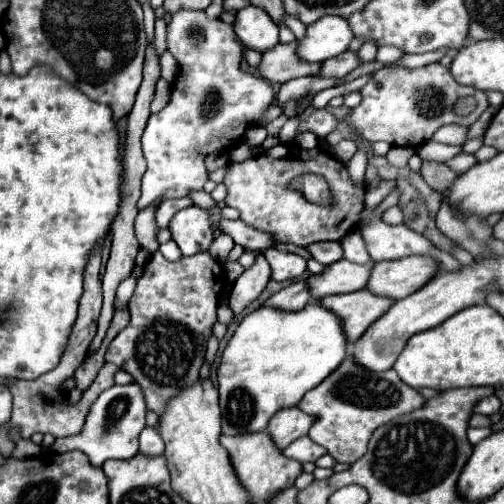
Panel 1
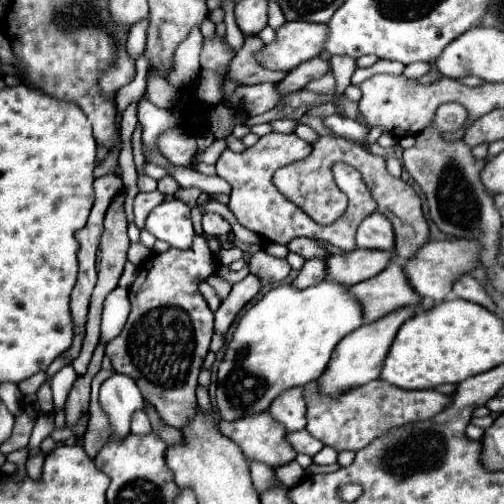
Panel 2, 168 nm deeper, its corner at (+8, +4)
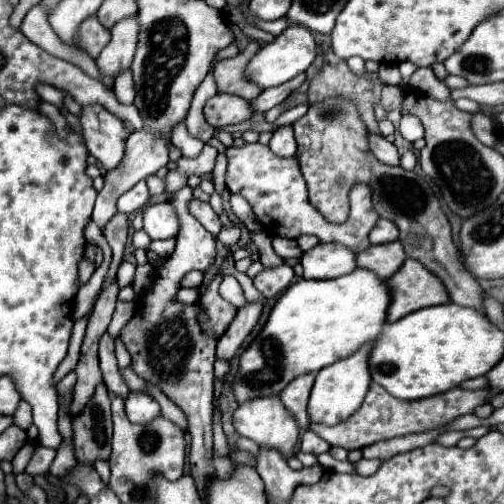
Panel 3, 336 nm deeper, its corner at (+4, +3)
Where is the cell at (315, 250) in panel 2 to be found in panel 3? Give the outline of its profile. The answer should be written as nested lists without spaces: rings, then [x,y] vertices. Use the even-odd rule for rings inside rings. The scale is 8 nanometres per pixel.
[[[272,236],[272,248],[280,258],[300,258],[302,256],[296,240],[292,240],[292,238]]]

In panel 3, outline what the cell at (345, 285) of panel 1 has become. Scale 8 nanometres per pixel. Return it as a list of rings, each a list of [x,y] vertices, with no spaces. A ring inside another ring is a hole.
[[[400,240],[388,244],[376,244],[358,254],[358,266],[376,272],[380,278],[392,278],[406,260],[406,252]]]

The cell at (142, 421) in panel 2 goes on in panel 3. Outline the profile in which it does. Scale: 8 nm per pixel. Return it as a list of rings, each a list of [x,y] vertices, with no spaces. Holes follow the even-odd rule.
[[[130,392],[126,398],[126,416],[134,424],[148,424],[160,414],[160,404],[146,392]]]

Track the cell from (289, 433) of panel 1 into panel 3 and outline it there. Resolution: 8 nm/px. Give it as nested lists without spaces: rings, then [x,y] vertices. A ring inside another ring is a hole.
[[[308,372],[308,374],[302,374],[298,376],[296,380],[292,380],[284,392],[280,394],[284,406],[296,416],[300,428],[308,428],[308,412],[306,412],[306,406],[308,406],[308,398],[310,398],[310,390],[312,390],[312,384],[314,384],[314,372]]]

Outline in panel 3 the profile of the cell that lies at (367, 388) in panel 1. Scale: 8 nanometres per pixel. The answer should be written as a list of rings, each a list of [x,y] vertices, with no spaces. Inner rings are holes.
[[[370,384],[368,394],[364,398],[364,404],[360,406],[360,410],[354,416],[350,416],[348,420],[336,424],[336,426],[312,424],[310,428],[320,438],[324,438],[330,446],[340,446],[340,448],[346,448],[346,450],[354,450],[354,448],[370,446],[370,444],[380,442],[380,440],[390,440],[390,438],[398,438],[398,436],[406,436],[406,434],[418,434],[418,432],[430,432],[430,430],[448,426],[458,416],[472,414],[474,408],[478,408],[482,404],[488,404],[490,398],[492,398],[490,388],[484,388],[484,390],[454,388],[454,390],[448,390],[444,394],[424,398],[424,400],[402,402],[402,400],[396,400],[394,396],[388,396],[388,392],[384,392],[384,388],[380,388],[378,384]]]

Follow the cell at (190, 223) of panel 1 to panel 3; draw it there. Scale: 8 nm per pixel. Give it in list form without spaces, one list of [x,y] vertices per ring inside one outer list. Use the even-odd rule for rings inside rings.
[[[168,202],[144,206],[142,214],[144,214],[144,232],[152,240],[172,238],[180,230],[178,220],[176,220],[176,212],[174,212],[174,208]]]

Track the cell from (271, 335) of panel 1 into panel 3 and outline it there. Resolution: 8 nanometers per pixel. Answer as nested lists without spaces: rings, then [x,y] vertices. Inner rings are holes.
[[[366,268],[330,280],[300,280],[276,302],[260,336],[240,356],[240,370],[232,382],[238,402],[282,392],[288,382],[306,372],[318,372],[362,346],[372,344],[386,324],[392,302],[390,286]]]

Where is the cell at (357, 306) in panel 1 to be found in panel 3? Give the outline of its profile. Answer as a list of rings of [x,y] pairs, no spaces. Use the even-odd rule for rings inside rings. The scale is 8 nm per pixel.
[[[412,258],[404,262],[400,272],[396,272],[396,276],[388,280],[388,284],[392,288],[388,322],[396,322],[410,312],[436,304],[446,304],[450,300],[440,278]]]

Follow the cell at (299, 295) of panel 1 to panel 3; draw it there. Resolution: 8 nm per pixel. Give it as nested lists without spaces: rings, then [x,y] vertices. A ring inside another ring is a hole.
[[[320,242],[302,254],[300,264],[304,268],[304,278],[326,280],[352,272],[356,268],[356,252],[338,242]]]

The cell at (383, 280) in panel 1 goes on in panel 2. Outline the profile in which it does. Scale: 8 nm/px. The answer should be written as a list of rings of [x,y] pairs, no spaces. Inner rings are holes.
[[[450,239],[450,241],[428,241],[424,243],[414,257],[410,259],[400,259],[396,255],[392,255],[390,261],[400,263],[408,283],[412,285],[412,289],[420,295],[426,297],[434,303],[440,303],[448,293],[452,283],[458,279],[458,275],[462,273],[470,273],[474,271],[474,247],[476,243],[468,243],[466,239]]]

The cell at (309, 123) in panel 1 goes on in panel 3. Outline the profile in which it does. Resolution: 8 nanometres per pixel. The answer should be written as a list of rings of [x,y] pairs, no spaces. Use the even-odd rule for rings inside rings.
[[[370,134],[370,148],[372,148],[372,154],[388,164],[388,166],[400,166],[400,154],[396,150],[394,144],[390,144],[384,136],[376,136],[376,134]]]

